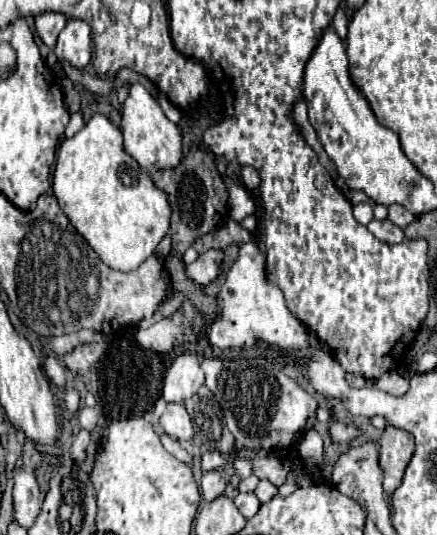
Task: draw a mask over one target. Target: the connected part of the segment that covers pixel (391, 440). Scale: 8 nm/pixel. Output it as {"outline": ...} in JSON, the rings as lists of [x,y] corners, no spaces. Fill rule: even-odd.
{"outline":[[[386,426],[380,438],[380,466],[384,470],[384,492],[392,494],[400,484],[404,470],[414,454],[414,438],[410,432]]]}

